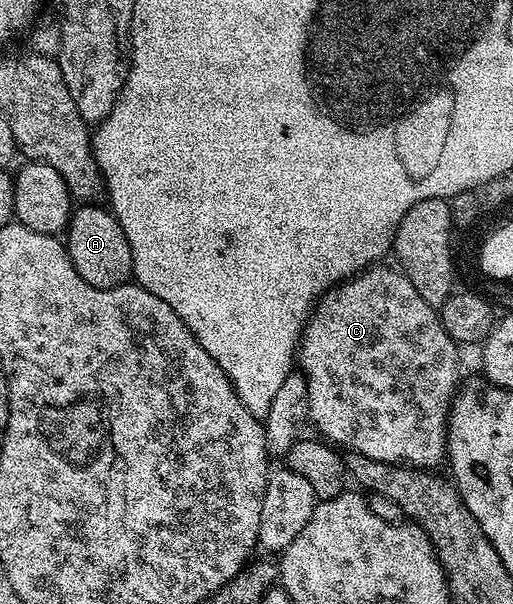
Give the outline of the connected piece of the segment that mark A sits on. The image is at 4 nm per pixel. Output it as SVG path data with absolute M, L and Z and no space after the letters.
M88 202L73 211L66 229L68 257L78 270L78 274L90 286L110 290L120 288L133 279L130 242L118 222L118 218L107 207L99 208L99 203Z

